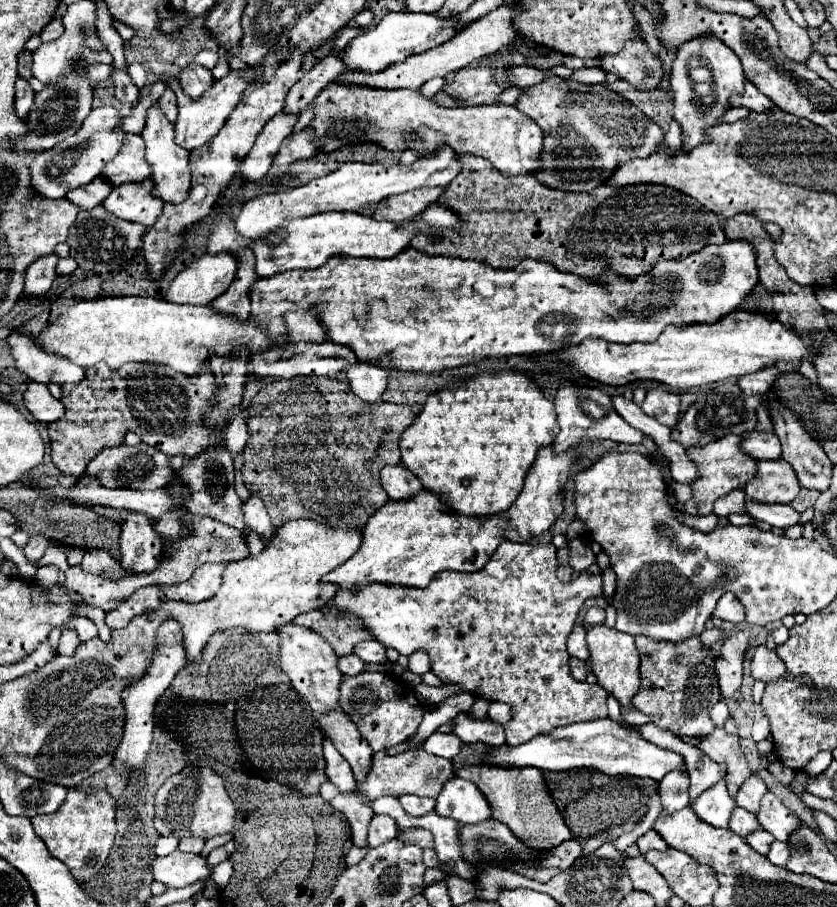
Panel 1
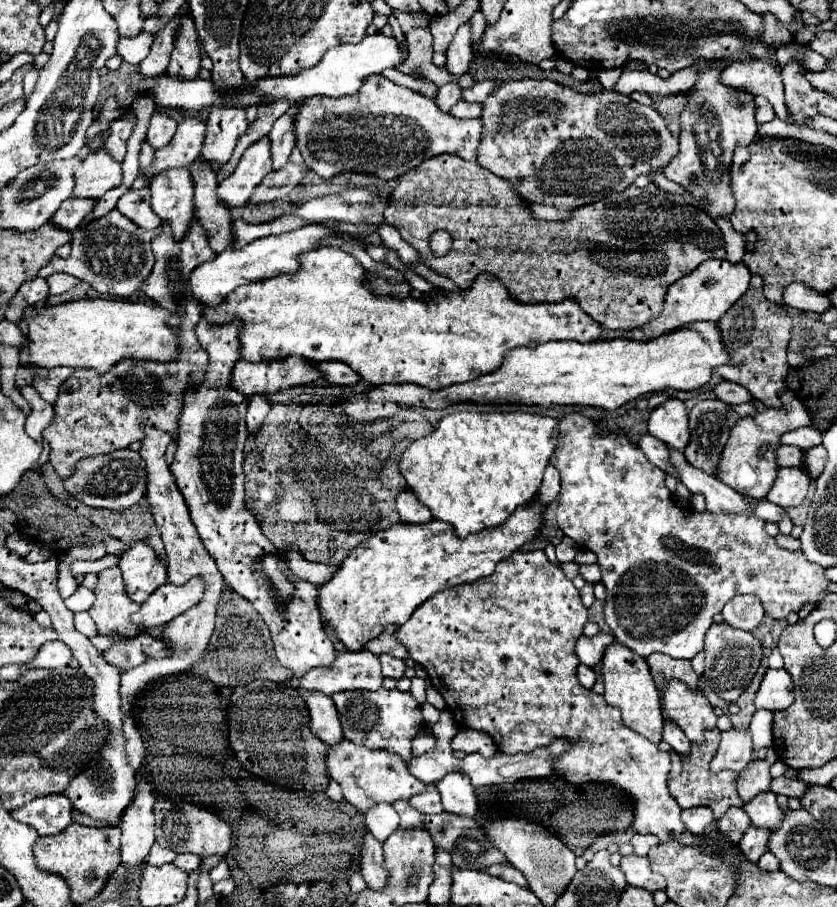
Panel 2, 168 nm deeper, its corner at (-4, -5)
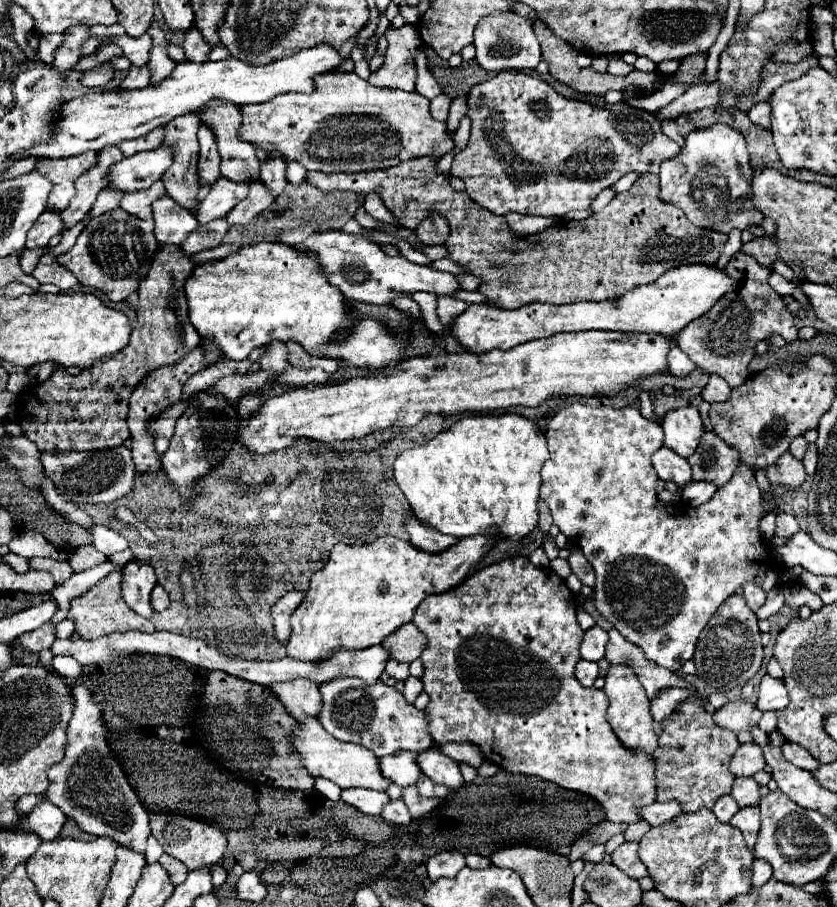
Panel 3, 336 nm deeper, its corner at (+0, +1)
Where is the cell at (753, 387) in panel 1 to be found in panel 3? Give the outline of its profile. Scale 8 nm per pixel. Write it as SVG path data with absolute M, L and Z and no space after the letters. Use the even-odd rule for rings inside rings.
M710 375L708 379L708 385L702 389L702 399L708 401L708 403L720 403L720 401L726 401L730 397L730 387L728 383L718 377L718 375Z

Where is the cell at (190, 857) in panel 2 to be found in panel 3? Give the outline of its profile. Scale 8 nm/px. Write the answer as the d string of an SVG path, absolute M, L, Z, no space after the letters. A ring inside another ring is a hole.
M166 853L160 857L158 863L166 869L166 873L168 873L168 877L170 877L170 883L172 883L174 887L180 885L180 883L186 879L186 875L188 875L186 865L184 865L184 863L178 863L178 859L174 859L174 857L166 855Z

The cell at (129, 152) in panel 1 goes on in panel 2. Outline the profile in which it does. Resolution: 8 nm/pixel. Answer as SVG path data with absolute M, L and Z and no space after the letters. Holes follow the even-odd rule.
M106 147L92 151L76 173L76 197L98 199L106 191L122 185L122 161L116 161Z

